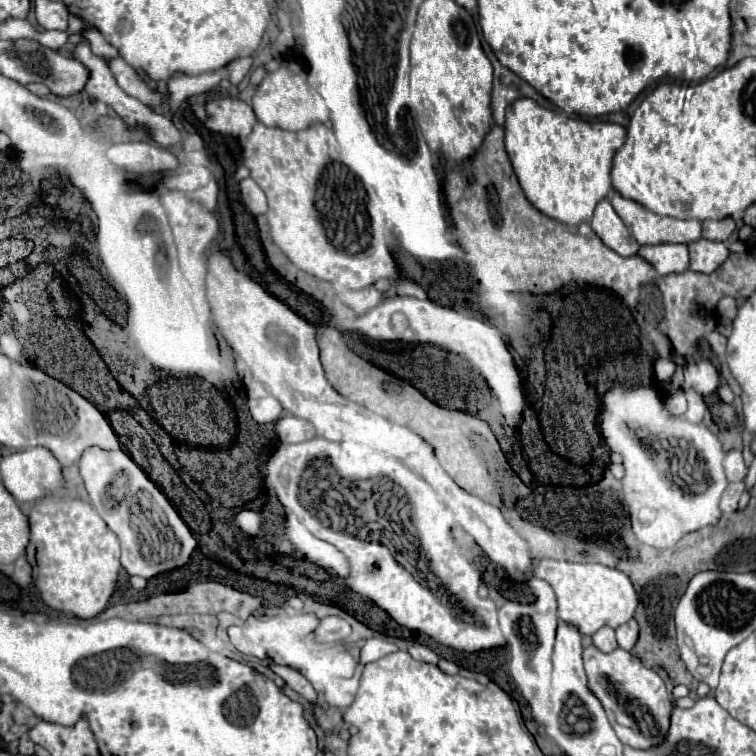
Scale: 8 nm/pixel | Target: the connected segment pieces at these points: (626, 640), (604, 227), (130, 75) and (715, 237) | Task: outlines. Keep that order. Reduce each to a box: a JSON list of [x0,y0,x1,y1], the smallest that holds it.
[[617,619,639,651],[591,199,639,257],[105,57,163,107],[703,217,735,241]]

